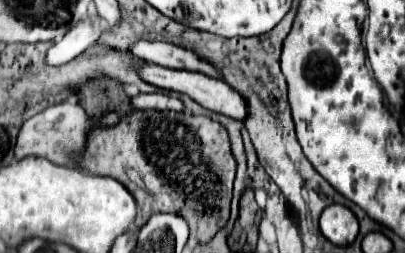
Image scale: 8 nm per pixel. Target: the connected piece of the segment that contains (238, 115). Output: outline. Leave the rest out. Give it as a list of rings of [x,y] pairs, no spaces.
[[[146,64],[140,68],[140,76],[158,86],[158,88],[164,88],[164,90],[174,90],[174,92],[182,92],[182,94],[188,94],[192,100],[196,100],[200,106],[204,106],[206,110],[212,110],[212,112],[218,112],[218,114],[224,114],[228,118],[236,118],[240,122],[244,122],[244,118],[248,116],[248,106],[246,106],[246,98],[236,92],[230,84],[226,84],[224,80],[214,80],[210,76],[204,76],[204,74],[198,74],[198,72],[188,72],[188,70],[170,70],[170,68],[162,68],[162,66],[156,66],[156,64]]]

